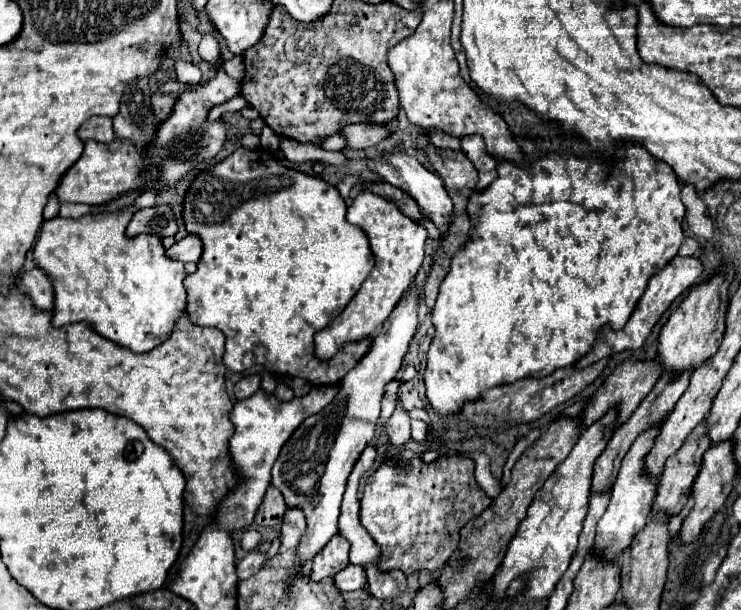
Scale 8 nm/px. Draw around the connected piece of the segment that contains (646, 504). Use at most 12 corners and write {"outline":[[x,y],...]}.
{"outline":[[660,429],[632,443],[608,509],[596,553],[616,561],[652,513],[658,477],[644,459]]}

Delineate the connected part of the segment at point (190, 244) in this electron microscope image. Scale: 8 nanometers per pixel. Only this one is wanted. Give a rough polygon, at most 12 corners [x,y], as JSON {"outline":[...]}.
{"outline":[[186,235],[166,251],[170,259],[198,263],[202,241]]}

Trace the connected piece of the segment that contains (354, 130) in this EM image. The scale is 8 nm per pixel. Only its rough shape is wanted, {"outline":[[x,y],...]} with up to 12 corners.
{"outline":[[348,125],[350,149],[366,149],[390,137],[386,125]]}

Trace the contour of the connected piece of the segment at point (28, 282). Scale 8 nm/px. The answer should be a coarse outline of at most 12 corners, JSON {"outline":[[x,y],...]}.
{"outline":[[42,269],[24,273],[18,289],[40,311],[52,309],[52,283]]}

